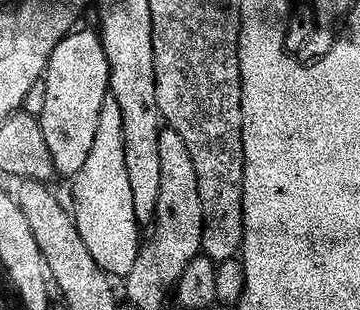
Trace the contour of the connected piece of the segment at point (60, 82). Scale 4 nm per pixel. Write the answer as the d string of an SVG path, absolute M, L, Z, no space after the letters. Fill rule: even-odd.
M75 31L65 37L56 51L52 51L44 80L47 83L47 102L40 120L54 160L54 172L73 179L84 163L88 163L88 155L92 155L100 111L110 93L110 64L101 36L97 32Z

